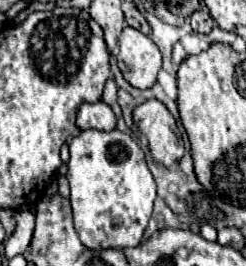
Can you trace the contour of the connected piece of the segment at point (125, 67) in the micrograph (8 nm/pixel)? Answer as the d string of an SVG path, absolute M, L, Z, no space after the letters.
M125 27L119 37L119 69L123 77L137 89L153 87L161 69L159 47L141 31Z

